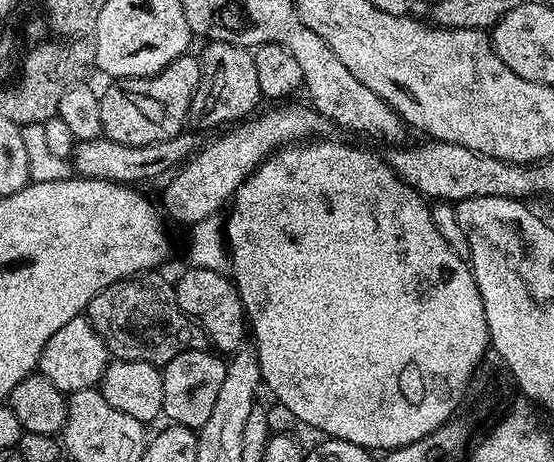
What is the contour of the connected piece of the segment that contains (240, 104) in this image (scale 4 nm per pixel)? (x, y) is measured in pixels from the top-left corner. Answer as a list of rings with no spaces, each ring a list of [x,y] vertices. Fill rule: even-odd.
[[[212,40],[206,45],[199,61],[199,85],[191,99],[189,124],[192,129],[219,128],[243,122],[256,111],[263,96],[261,84],[257,82],[257,62],[248,49],[238,44]]]

